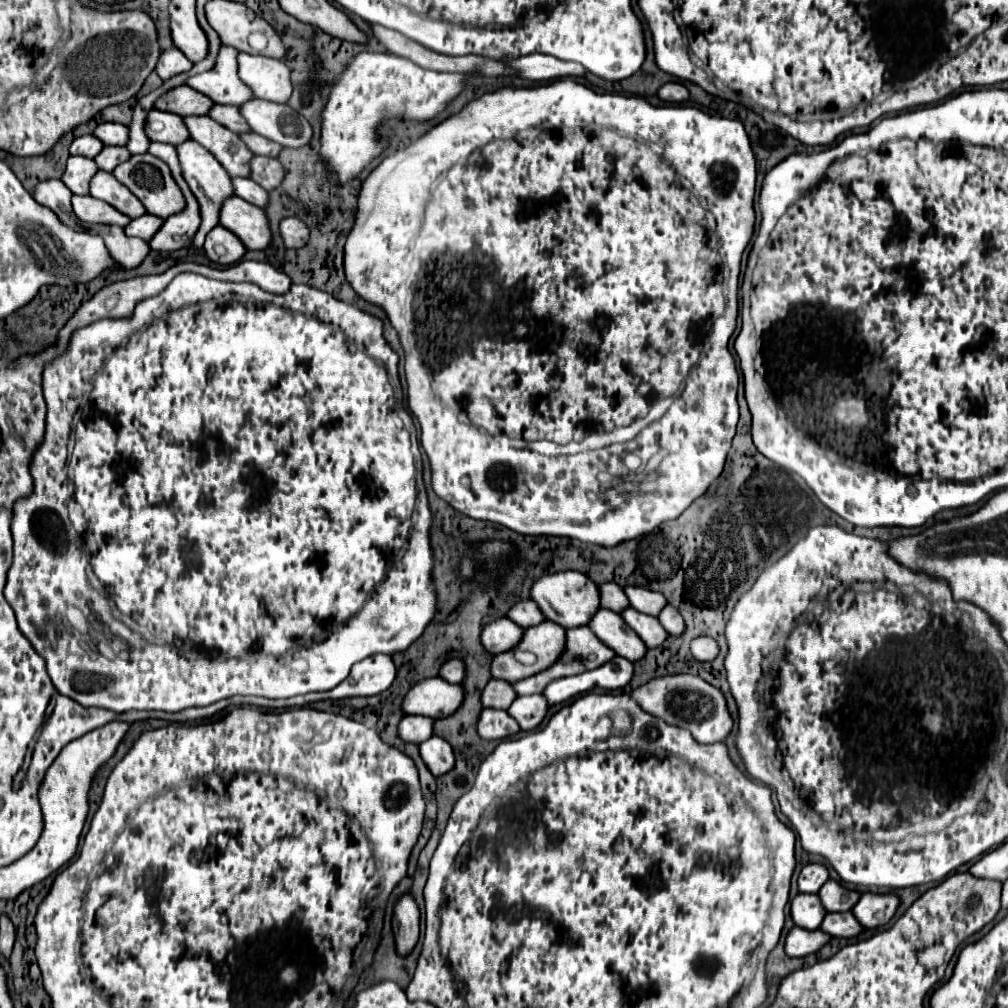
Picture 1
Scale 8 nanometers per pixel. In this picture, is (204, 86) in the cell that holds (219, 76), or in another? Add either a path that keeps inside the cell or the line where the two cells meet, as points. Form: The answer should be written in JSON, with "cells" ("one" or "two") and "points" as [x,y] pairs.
{"cells":"one","points":[[212,83]]}

